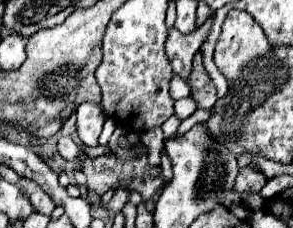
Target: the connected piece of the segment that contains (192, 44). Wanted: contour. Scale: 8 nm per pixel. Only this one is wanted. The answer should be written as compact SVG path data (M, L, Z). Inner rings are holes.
M211 17L195 31L195 33L189 33L189 35L183 35L183 33L177 33L175 27L171 27L167 31L167 39L165 39L165 53L173 65L173 71L177 75L181 75L183 79L189 77L191 73L191 61L193 61L193 55L199 51L203 39L207 37L211 29Z

